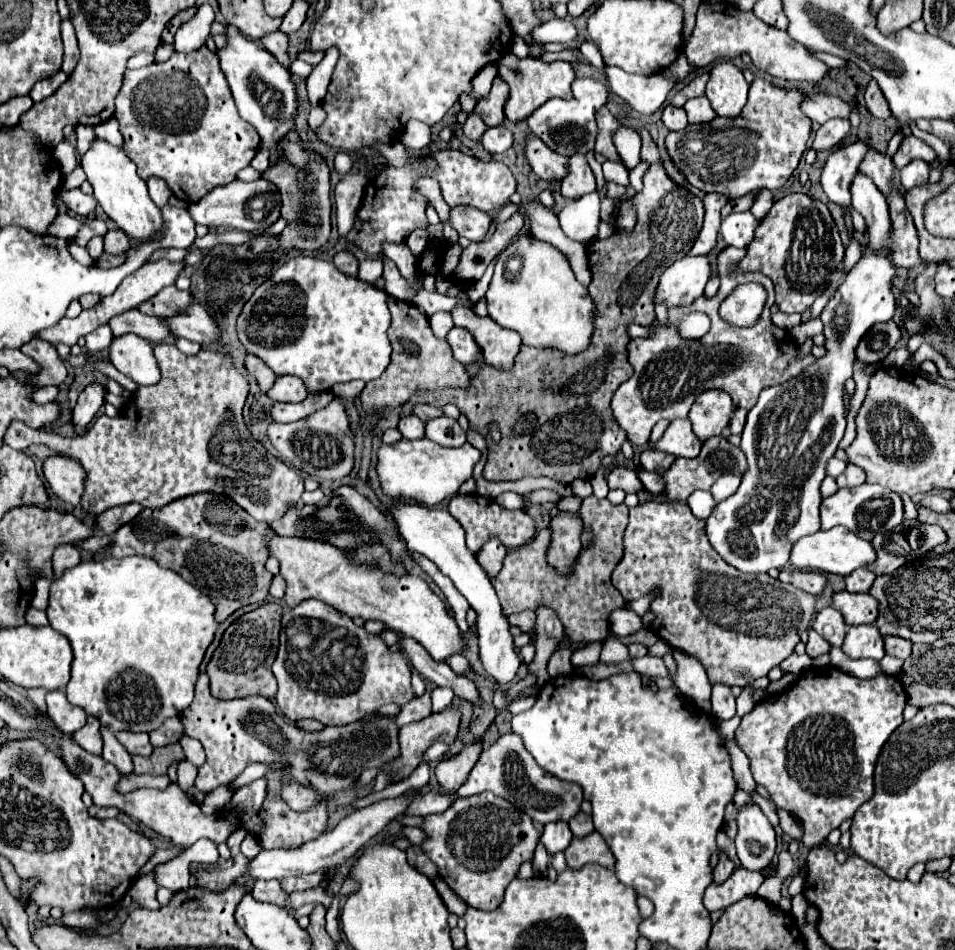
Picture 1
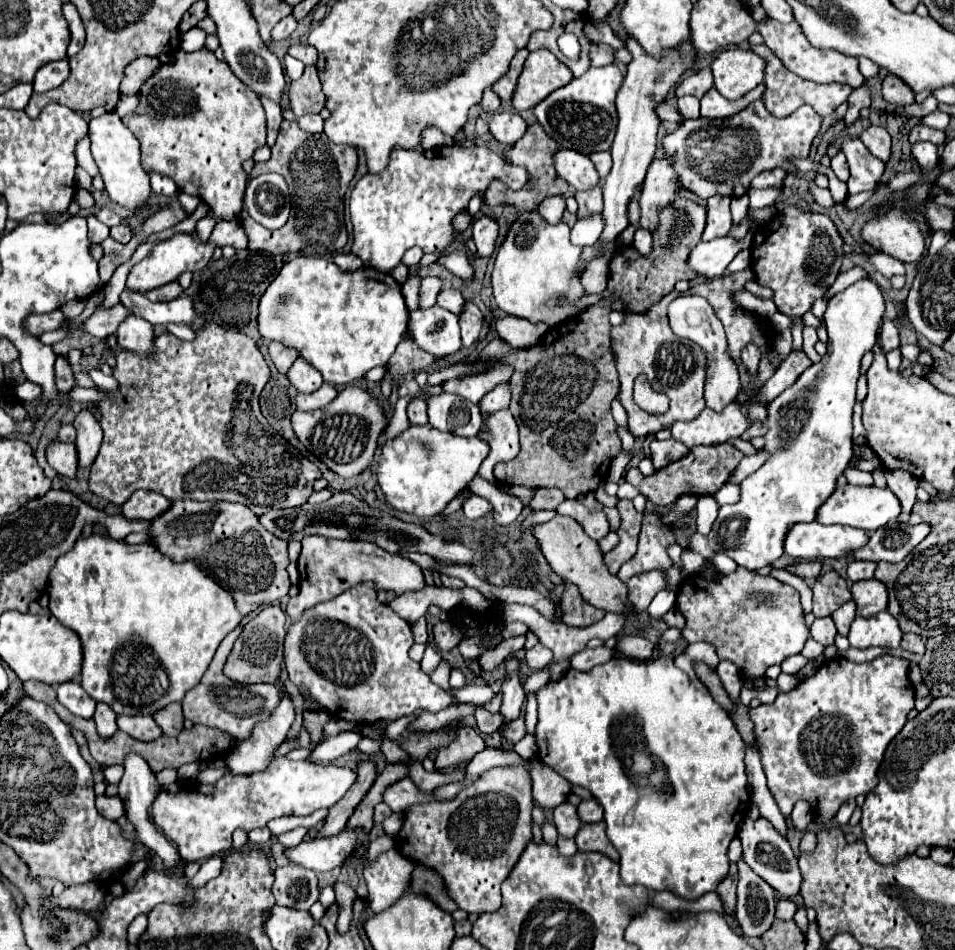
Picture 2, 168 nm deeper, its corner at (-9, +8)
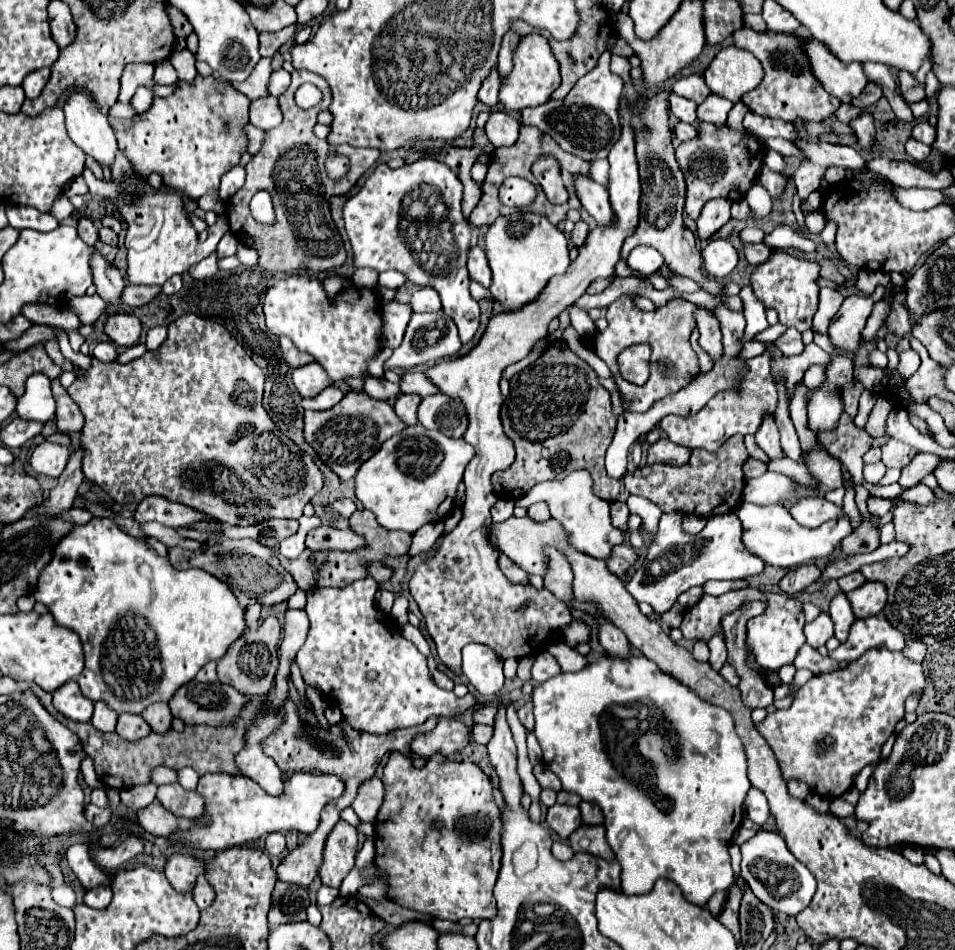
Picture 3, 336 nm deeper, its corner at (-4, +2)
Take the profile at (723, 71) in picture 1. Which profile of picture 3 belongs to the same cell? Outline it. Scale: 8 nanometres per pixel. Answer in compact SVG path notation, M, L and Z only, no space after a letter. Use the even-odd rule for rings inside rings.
M728 46L714 56L704 78L712 94L738 102L746 92L754 90L762 82L764 72L760 62L748 50Z

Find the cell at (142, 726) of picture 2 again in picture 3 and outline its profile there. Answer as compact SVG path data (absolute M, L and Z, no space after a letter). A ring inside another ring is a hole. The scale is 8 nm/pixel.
M120 714L118 716L118 724L116 724L116 732L124 740L140 740L146 734L150 734L152 728L148 726L148 722L142 716L136 716L136 714Z

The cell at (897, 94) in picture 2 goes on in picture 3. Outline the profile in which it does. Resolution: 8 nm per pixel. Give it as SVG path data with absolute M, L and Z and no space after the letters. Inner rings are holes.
M900 72L900 94L906 102L920 102L926 98L924 84L920 84L914 74L908 72Z

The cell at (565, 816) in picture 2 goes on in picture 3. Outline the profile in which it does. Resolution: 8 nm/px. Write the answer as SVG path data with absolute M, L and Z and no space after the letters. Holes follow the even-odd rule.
M554 804L552 808L548 808L546 822L562 840L568 840L568 836L582 824L580 808L568 804Z

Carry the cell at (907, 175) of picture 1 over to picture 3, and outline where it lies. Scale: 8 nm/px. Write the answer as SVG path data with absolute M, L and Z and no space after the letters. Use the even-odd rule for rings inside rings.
M910 138L910 140L906 142L906 154L912 156L914 160L926 160L926 158L930 156L930 146L926 146L926 144Z

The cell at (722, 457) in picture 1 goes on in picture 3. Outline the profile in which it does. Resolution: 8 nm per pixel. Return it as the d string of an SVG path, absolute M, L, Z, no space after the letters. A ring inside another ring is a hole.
M740 434L728 438L716 452L692 450L690 462L684 466L668 466L668 464L652 464L644 468L636 468L624 476L626 490L636 496L644 496L658 504L662 512L680 512L684 516L716 516L738 510L742 502L744 474L742 466L748 460L748 452L744 448L744 438Z

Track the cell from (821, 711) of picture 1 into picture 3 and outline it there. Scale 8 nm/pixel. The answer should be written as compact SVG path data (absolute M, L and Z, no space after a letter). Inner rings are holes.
M872 648L868 650L868 654L862 654L858 660L850 662L844 670L812 676L796 692L796 698L788 710L776 710L768 714L766 720L756 728L766 738L768 746L774 750L784 780L802 780L810 786L812 792L836 798L842 796L854 784L856 774L864 766L878 764L884 742L894 732L896 722L904 718L904 704L908 696L922 696L924 688L926 676L922 672L922 664L912 662L902 652L892 652L888 648Z

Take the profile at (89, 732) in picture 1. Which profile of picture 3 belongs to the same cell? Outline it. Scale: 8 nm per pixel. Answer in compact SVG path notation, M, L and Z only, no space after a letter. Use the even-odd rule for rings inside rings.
M96 702L94 704L92 724L94 724L96 730L100 730L100 732L114 732L116 720L118 720L118 714L112 708L108 708L108 704L104 704L104 702Z

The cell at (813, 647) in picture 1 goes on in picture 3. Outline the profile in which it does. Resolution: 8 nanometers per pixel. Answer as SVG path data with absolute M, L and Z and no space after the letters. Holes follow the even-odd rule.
M822 612L814 622L806 624L804 632L806 632L808 644L810 644L812 648L820 648L820 646L824 646L824 644L828 642L828 638L834 636L832 618L830 618L826 612Z

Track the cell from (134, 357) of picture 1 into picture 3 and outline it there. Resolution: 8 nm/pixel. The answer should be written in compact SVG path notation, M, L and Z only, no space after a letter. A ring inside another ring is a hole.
M114 312L108 316L104 324L104 332L118 348L130 348L138 342L142 326L134 314L128 312Z

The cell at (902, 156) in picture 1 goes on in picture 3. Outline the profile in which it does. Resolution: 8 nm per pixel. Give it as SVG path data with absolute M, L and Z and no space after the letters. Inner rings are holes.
M926 120L918 122L914 128L912 128L912 138L924 142L924 144L932 144L936 140L936 128L930 126Z

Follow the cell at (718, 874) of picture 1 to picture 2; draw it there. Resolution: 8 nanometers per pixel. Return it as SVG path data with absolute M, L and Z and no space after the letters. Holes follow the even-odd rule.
M731 870L717 888L727 914L733 914L733 910L735 910L735 884L737 884L737 874L735 874L735 870Z

